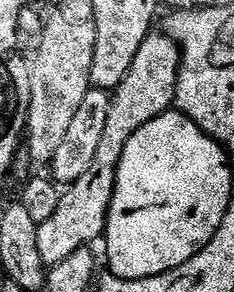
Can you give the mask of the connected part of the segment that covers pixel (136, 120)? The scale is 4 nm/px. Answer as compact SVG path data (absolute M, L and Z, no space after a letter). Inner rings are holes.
M151 33L145 38L143 45L139 45L139 53L135 53L135 61L131 61L127 77L123 77L117 90L112 92L107 125L103 127L103 137L99 141L95 161L91 161L91 169L87 169L87 173L83 173L83 177L79 177L79 181L71 184L62 194L59 209L55 209L51 221L42 223L37 228L39 255L43 257L46 268L67 261L71 253L75 253L81 247L93 245L96 239L98 242L104 236L123 149L127 141L131 141L133 134L143 129L143 125L147 125L147 121L155 121L155 117L174 106L180 72L181 51L168 35Z

